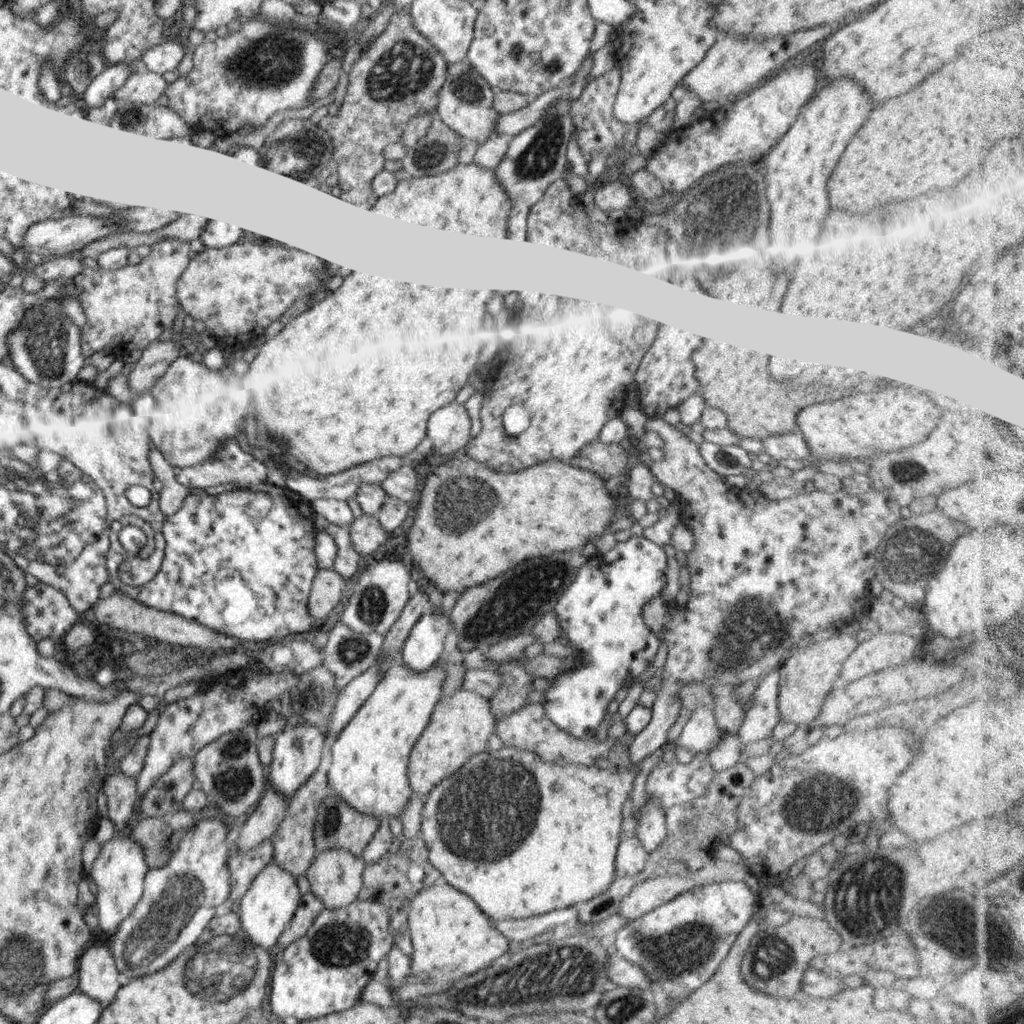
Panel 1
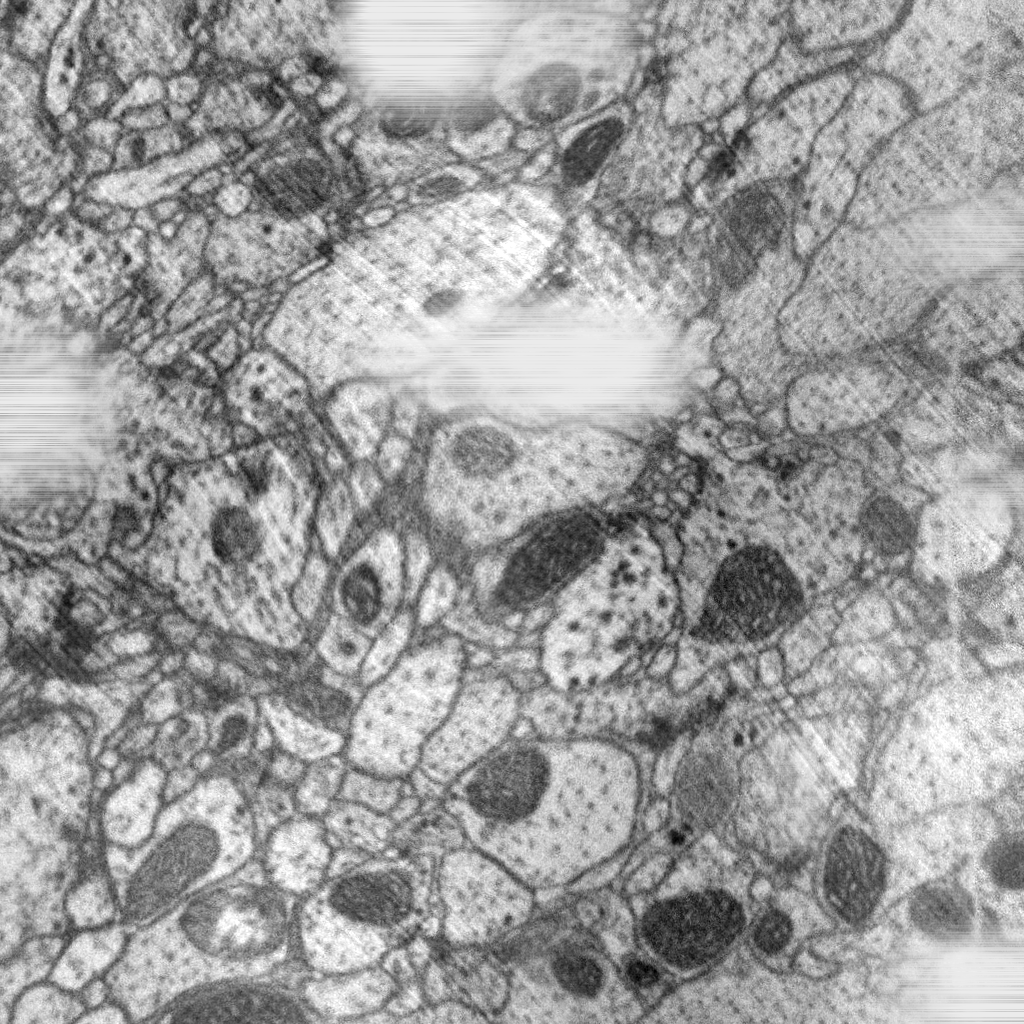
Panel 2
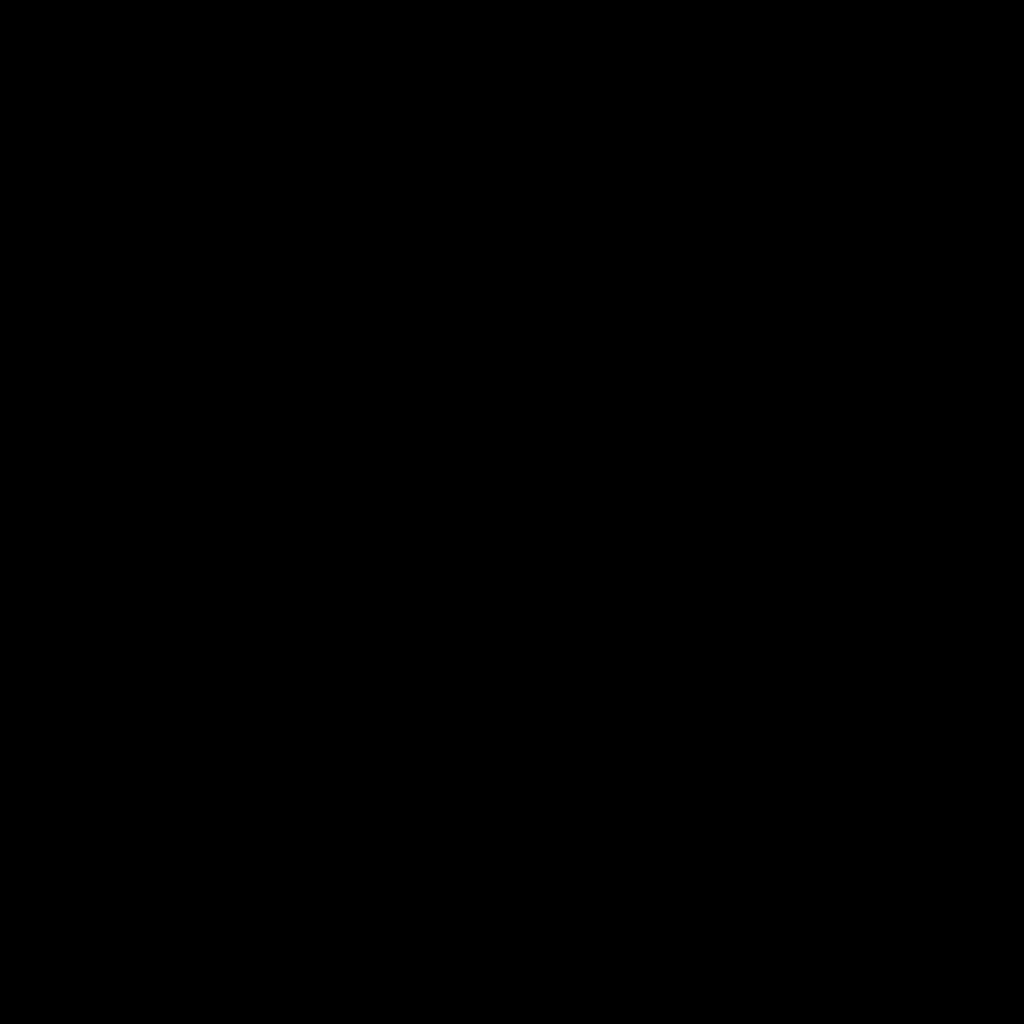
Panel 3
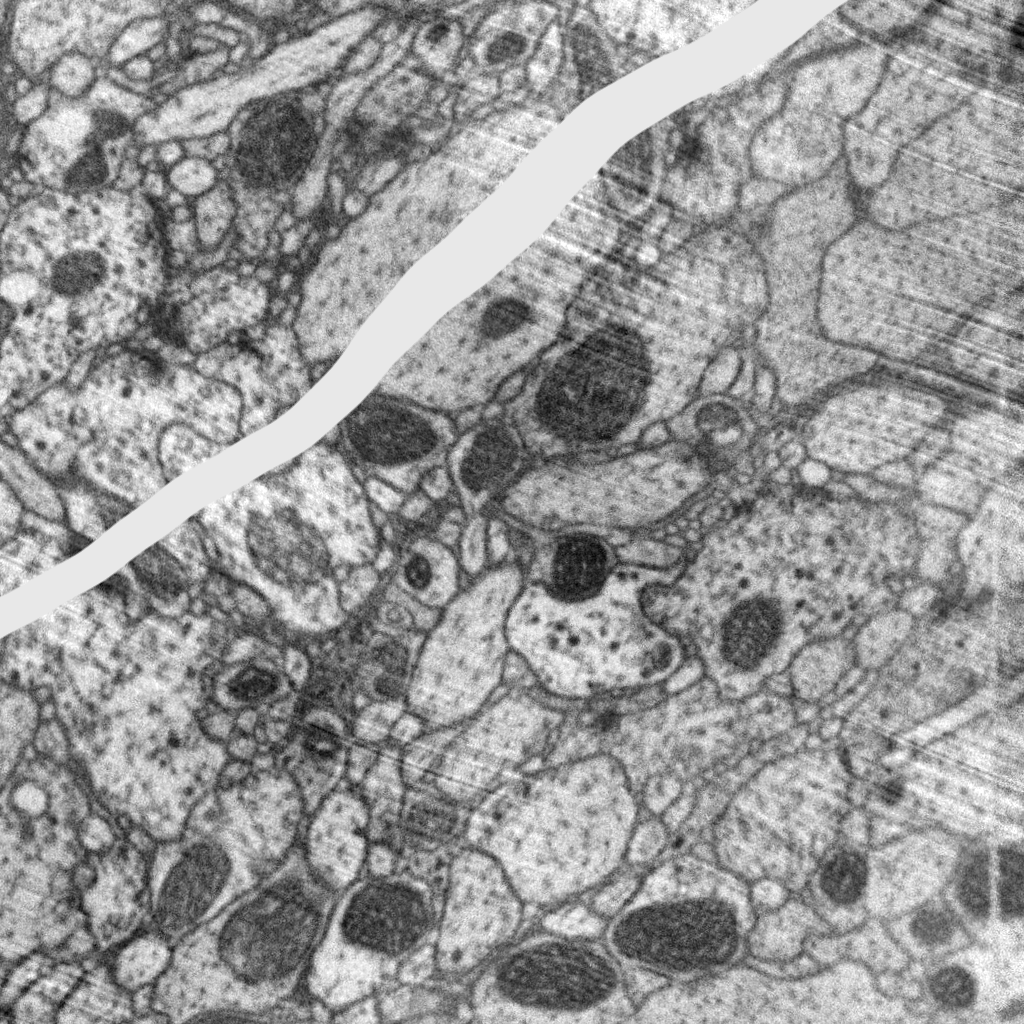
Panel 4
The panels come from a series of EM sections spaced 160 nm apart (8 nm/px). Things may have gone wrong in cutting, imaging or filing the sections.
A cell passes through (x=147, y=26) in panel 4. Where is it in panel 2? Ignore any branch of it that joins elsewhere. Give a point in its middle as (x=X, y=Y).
(x=149, y=89)

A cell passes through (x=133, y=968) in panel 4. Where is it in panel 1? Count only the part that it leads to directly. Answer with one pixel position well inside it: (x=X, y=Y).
(x=72, y=1019)

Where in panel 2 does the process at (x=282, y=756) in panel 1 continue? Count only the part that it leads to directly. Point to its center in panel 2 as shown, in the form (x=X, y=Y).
(x=306, y=739)

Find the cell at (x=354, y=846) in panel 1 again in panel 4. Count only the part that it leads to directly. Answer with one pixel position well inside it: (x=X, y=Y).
(x=419, y=755)

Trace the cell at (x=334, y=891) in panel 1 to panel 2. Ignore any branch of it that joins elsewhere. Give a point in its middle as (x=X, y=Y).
(x=365, y=829)

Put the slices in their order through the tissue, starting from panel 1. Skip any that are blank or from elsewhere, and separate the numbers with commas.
1, 2, 4

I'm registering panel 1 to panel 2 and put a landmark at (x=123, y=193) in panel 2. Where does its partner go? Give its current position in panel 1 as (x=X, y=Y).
(x=95, y=234)

